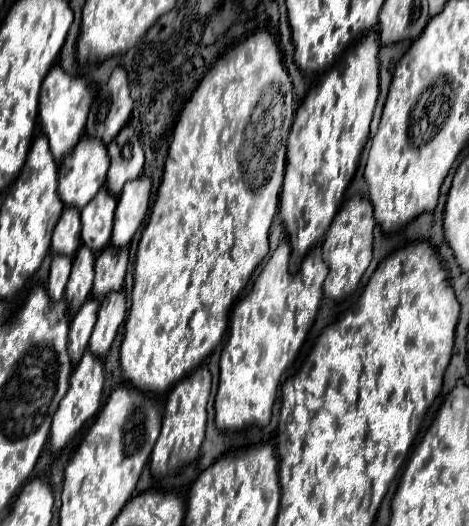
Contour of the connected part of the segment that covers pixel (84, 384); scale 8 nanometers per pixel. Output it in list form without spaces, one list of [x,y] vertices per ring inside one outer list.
[[[90,351],[84,353],[80,365],[76,365],[72,377],[70,377],[70,389],[64,395],[64,401],[60,401],[60,409],[56,411],[56,417],[52,421],[52,429],[50,429],[50,449],[52,453],[64,449],[82,429],[88,421],[92,421],[92,417],[100,411],[100,403],[102,403],[102,393],[104,393],[104,367],[102,367],[102,359],[94,357]]]

